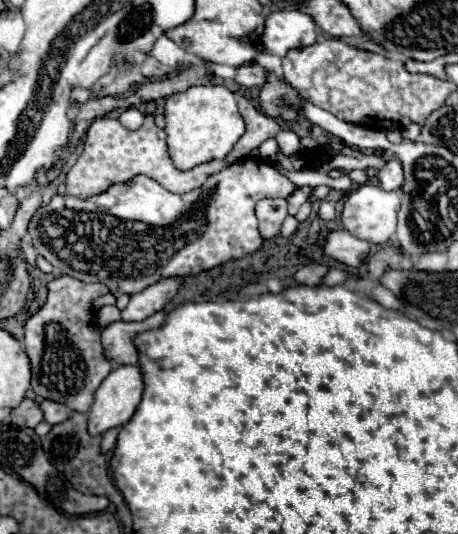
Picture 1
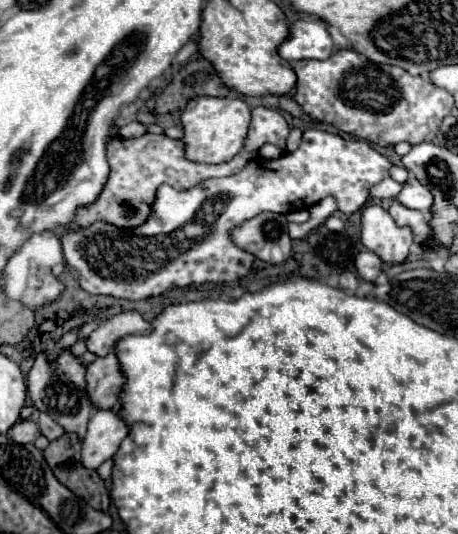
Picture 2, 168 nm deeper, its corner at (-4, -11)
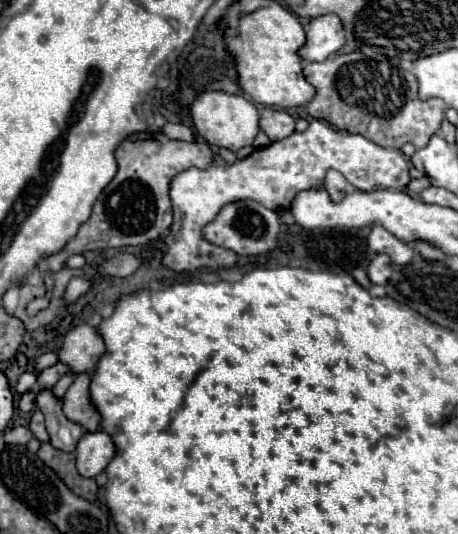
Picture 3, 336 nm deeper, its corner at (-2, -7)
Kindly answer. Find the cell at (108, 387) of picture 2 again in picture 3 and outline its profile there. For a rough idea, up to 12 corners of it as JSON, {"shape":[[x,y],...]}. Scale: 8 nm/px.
{"shape":[[78,375],[62,399],[70,421],[94,433],[100,415],[90,403],[90,375]]}

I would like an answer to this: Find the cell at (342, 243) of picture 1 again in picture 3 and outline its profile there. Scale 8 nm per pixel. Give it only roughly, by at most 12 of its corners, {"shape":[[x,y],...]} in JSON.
{"shape":[[374,255],[368,275],[374,285],[386,285],[392,275],[388,255]]}

